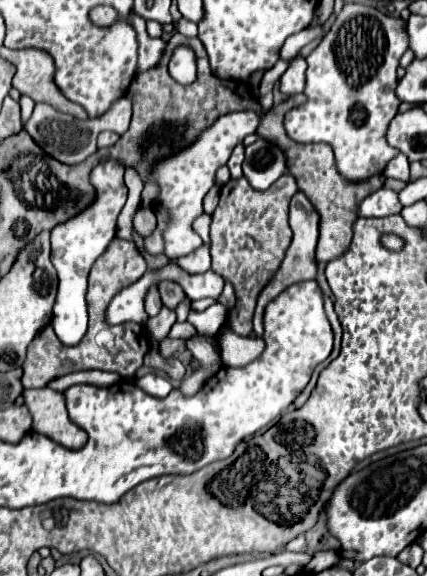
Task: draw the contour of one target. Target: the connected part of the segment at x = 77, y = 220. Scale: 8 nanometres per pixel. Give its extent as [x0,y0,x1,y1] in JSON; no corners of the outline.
[52,160,128,346]

